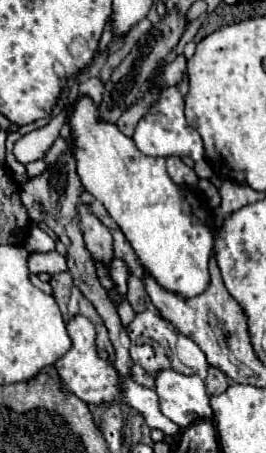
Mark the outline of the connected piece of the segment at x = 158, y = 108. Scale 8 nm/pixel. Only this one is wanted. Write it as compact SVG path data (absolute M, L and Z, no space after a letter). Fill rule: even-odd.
M187 78L179 86L163 90L157 104L149 110L147 116L143 116L139 120L135 134L133 134L133 140L141 152L145 152L147 156L163 156L163 158L167 158L167 156L191 156L195 162L205 158L205 148L203 148L203 140L201 140L199 132L189 128L189 124L185 122L185 114L183 114L185 94L187 94Z

